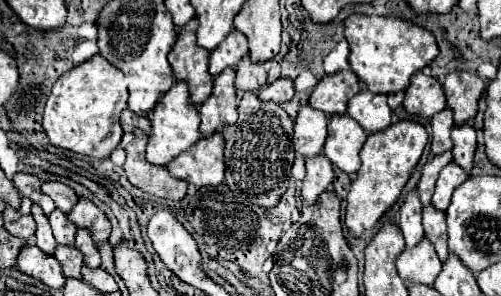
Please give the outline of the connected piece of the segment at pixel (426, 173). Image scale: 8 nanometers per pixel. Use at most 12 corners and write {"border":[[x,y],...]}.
{"border":[[452,154],[432,156],[422,168],[418,196],[430,204],[440,170],[452,162]]}

